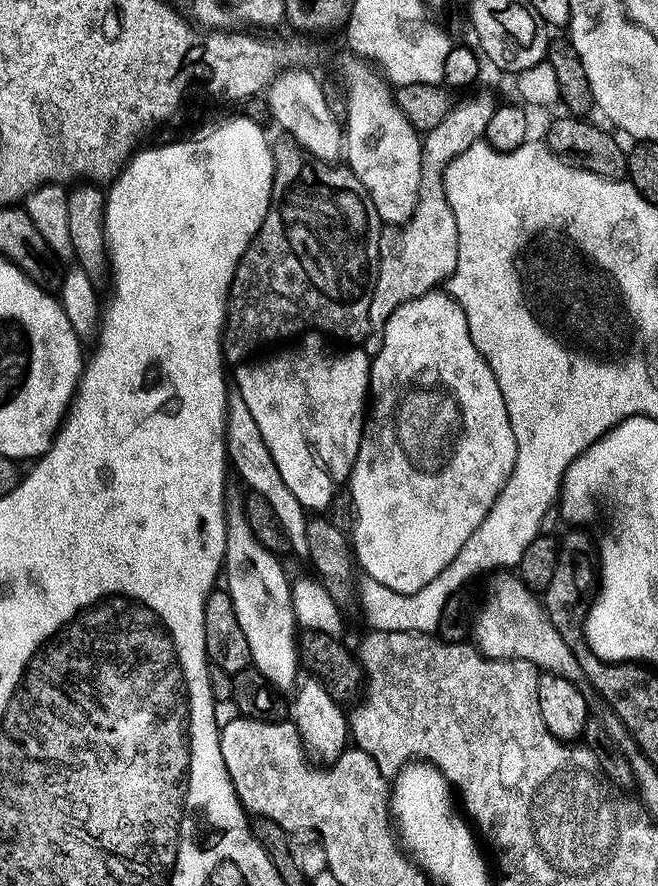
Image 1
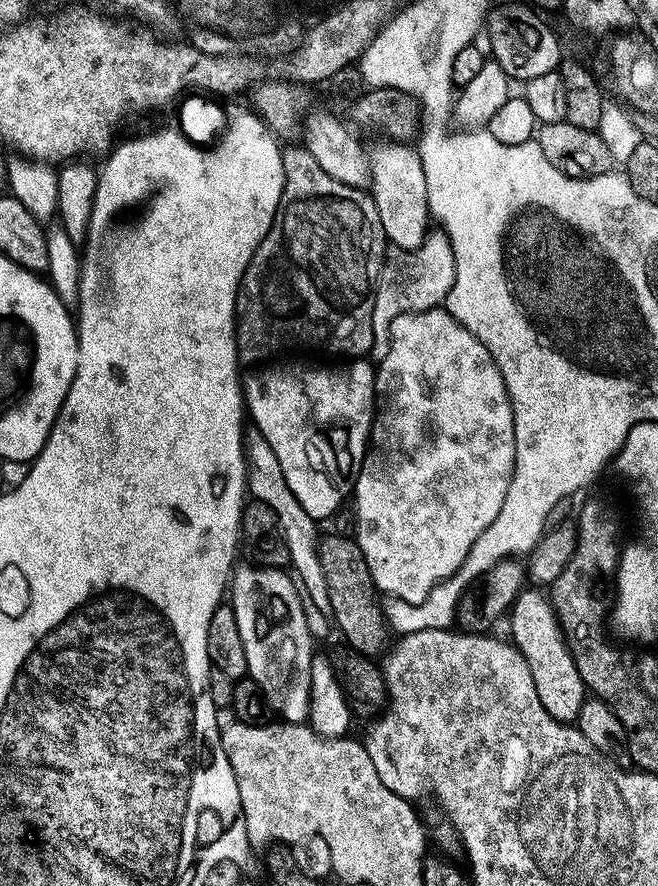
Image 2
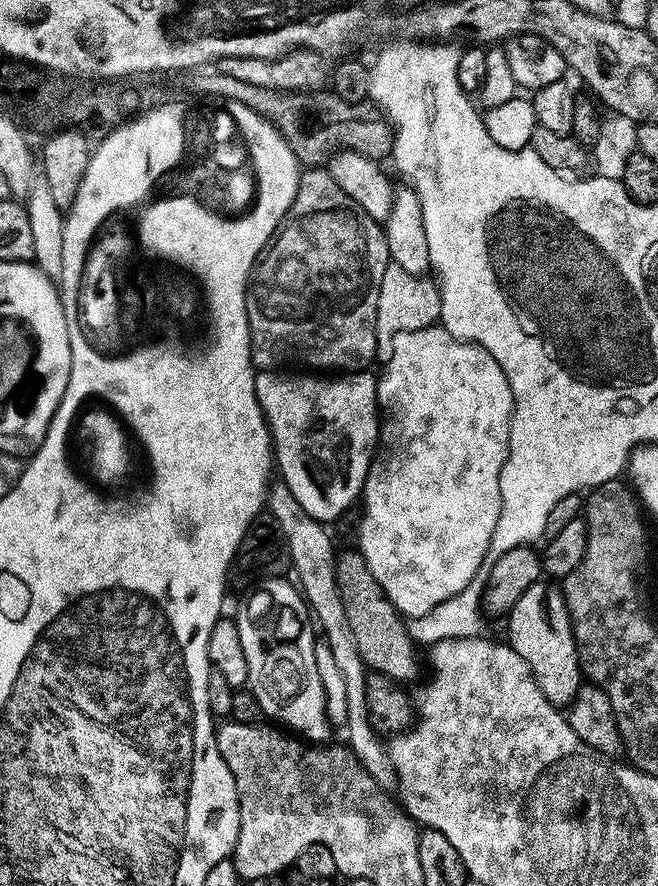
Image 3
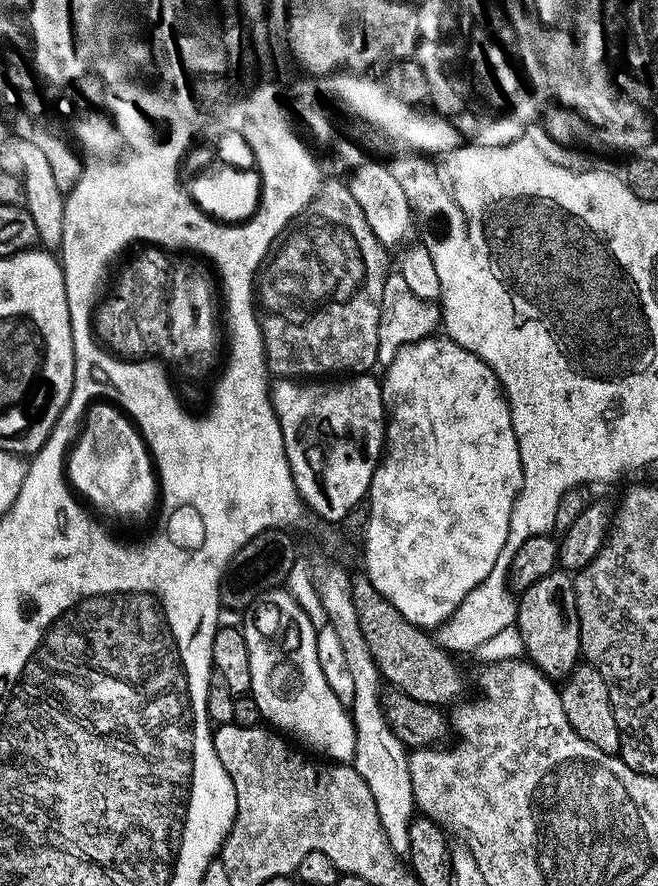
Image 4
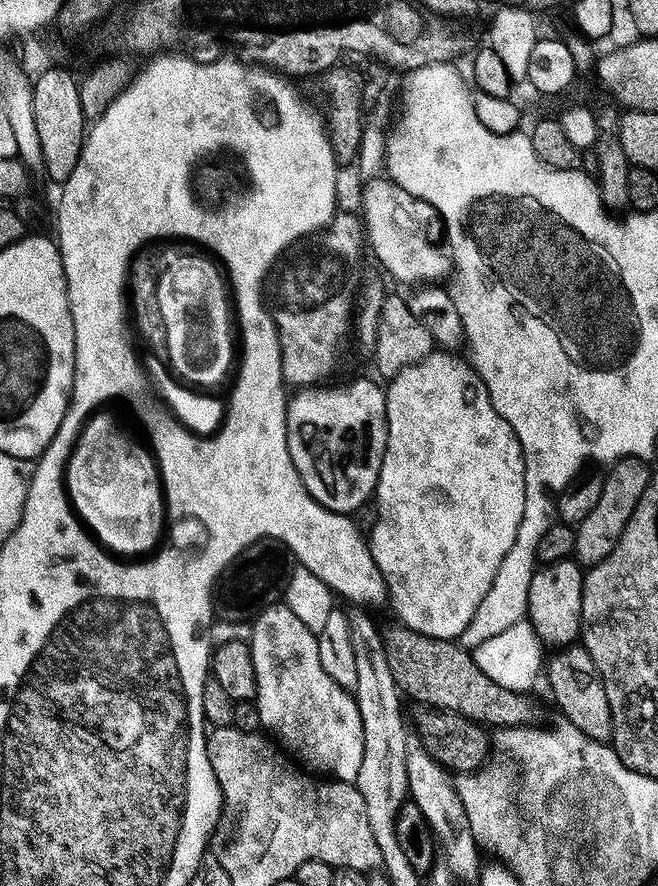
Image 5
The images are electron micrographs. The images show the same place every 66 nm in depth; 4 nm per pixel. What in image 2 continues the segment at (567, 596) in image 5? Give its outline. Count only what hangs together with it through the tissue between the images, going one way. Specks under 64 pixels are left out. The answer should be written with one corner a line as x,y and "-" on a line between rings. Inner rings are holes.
523,589
508,612
509,618
511,641
530,666
534,688
542,706
555,721
575,723
588,698
587,681
583,674
581,676
577,659
564,639
551,599
541,589

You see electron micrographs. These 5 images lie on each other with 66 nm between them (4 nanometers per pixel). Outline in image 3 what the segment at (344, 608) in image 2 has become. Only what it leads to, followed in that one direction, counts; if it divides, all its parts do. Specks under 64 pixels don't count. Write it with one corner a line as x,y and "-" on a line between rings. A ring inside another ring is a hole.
343,549
337,555
335,580
338,582
339,593
342,594
342,604
345,607
350,632
354,636
365,667
400,684
407,684
406,682
414,679
418,674
415,639
413,635
411,638
405,626
405,619
378,585
373,571
357,549

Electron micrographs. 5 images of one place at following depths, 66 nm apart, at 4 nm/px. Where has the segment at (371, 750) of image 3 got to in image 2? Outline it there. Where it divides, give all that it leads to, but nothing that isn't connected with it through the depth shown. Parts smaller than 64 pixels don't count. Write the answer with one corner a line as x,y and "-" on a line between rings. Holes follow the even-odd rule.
252,430
245,435
244,461
248,463
247,491
251,499
261,500
277,515
278,536
285,540
286,547
290,550
289,565
307,603
311,607
313,604
323,614
330,613
329,591
326,590
325,575
322,574
322,565
319,562
317,521
312,520
306,510
302,510
302,502
298,502
290,486
286,486
286,474
282,474
282,466
278,463
274,450
270,450
270,442
266,442
260,432

